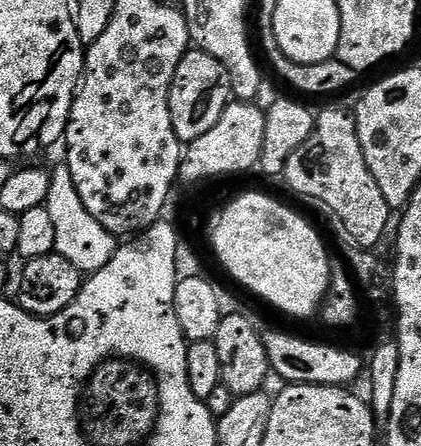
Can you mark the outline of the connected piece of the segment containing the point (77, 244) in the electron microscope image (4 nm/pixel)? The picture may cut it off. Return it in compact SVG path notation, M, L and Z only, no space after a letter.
M64 162L58 164L51 171L48 199L44 205L51 215L52 223L55 224L55 251L84 274L99 272L113 258L118 247L117 237L100 225L84 208L84 202L76 192L75 182L72 180L71 168Z

